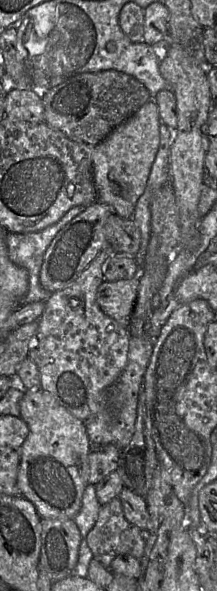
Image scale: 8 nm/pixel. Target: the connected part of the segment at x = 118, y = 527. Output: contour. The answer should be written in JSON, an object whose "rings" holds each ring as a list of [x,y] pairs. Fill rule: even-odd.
{"rings":[[[119,497],[101,506],[94,527],[84,539],[93,553],[93,559],[110,568],[113,559],[129,555],[140,560],[144,555],[145,533],[124,516]]]}

